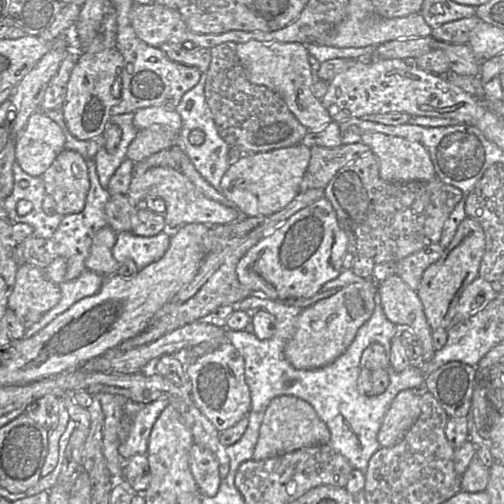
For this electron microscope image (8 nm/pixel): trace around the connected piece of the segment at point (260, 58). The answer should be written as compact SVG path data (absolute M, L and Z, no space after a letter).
M249 40L238 43L237 55L245 69L248 80L256 85L264 85L277 93L286 103L296 119L308 131L319 130L330 123L331 117L322 106L321 100L312 94L313 75L309 64L309 53L299 42L261 42Z

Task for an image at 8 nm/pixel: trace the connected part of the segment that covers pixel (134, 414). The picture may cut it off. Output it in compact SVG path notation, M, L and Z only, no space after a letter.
M167 399L147 404L127 400L123 404L123 416L130 419L128 434L118 447L118 453L123 461L137 454L146 455L152 428L168 404Z

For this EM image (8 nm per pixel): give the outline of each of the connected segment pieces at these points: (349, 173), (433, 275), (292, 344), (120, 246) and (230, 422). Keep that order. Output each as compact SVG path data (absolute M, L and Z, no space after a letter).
M372 152L365 153L341 168L324 190L335 210L339 226L348 238L347 251L353 256L366 256L375 264L399 260L440 241L443 226L450 213L462 199L462 191L438 178L429 181L389 183L379 175L379 160Z
M466 217L459 224L454 238L444 249L440 259L424 271L417 294L432 330L448 329L454 323L457 303L462 292L479 276L485 244L482 226L475 219Z
M363 279L304 308L298 316L294 335L284 347L286 360L298 370L317 369L335 361L352 343L359 328L370 319L377 292L378 284L374 280Z
M169 230L151 237L137 236L132 232L119 232L112 250L113 257L120 265L128 259L133 260L140 271L164 256L170 240Z
M224 341L214 351L186 365L191 398L196 407L219 432L234 426L250 411L251 395L245 381L244 369L243 357L228 341Z

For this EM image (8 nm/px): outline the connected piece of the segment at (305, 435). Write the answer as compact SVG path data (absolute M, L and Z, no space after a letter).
M277 396L269 403L264 413L251 460L261 461L302 448L328 444L330 438L328 427L308 402L295 396Z

